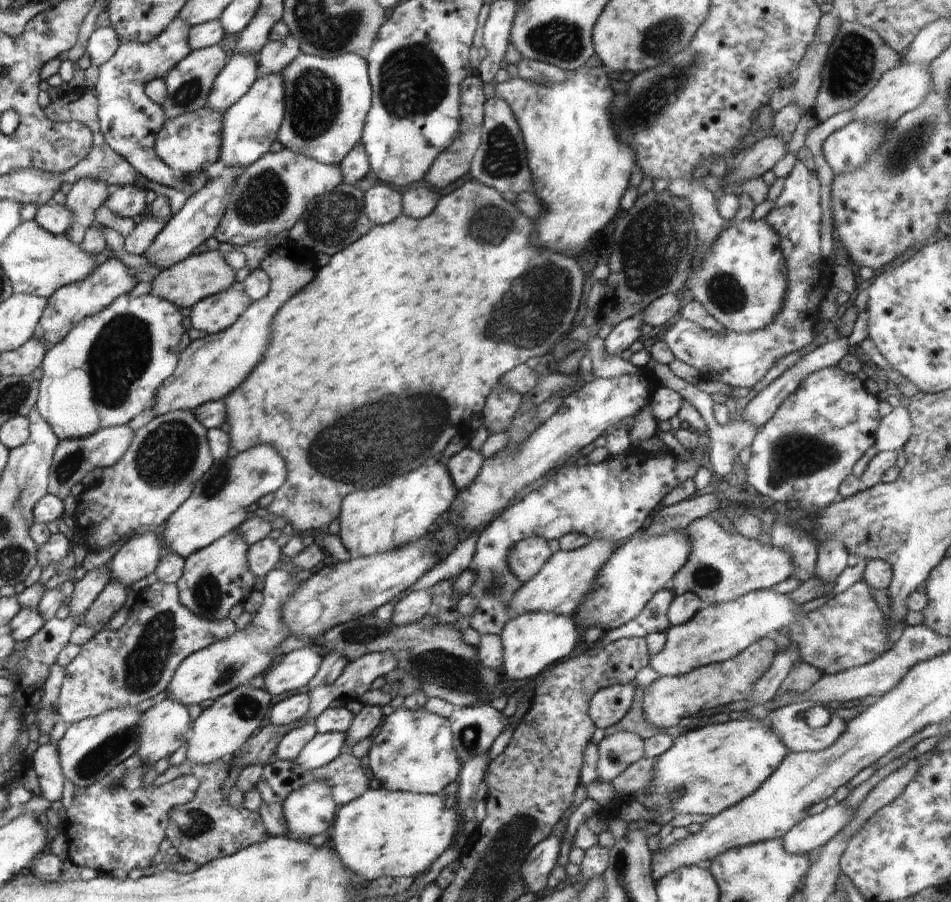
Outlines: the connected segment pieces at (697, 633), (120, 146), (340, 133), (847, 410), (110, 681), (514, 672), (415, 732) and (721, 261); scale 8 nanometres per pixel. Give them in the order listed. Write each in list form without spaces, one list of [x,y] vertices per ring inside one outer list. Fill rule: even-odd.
[[[865,581],[857,582],[825,604],[802,616],[788,594],[770,589],[748,592],[736,600],[705,605],[687,624],[671,625],[666,632],[666,645],[649,666],[662,676],[683,676],[698,666],[730,660],[767,637],[770,632],[789,629],[791,642],[798,644],[800,660],[823,674],[836,674],[873,662],[895,646],[899,635],[888,636],[883,613],[872,598]]]
[[[177,17],[162,34],[152,38],[148,44],[120,43],[114,56],[98,66],[98,80],[94,87],[98,93],[99,128],[107,144],[148,180],[185,194],[190,193],[189,180],[164,164],[155,150],[155,141],[167,121],[167,113],[162,105],[150,100],[145,92],[152,80],[165,79],[191,54],[190,33],[191,25]]]
[[[301,53],[282,70],[285,116],[277,140],[292,152],[310,156],[322,164],[338,164],[361,143],[371,108],[372,88],[368,64],[358,54],[321,58]]]
[[[837,366],[822,368],[818,372],[808,374],[802,382],[800,382],[799,389],[787,396],[782,402],[782,405],[776,410],[776,413],[757,431],[756,436],[752,440],[750,446],[750,460],[745,468],[746,479],[749,490],[758,496],[768,497],[774,502],[797,501],[799,504],[798,510],[804,512],[806,516],[818,516],[826,506],[840,502],[843,497],[839,493],[839,487],[844,480],[852,473],[853,466],[858,460],[876,443],[876,430],[880,427],[881,417],[878,412],[880,400],[878,396],[873,396],[867,392],[864,384],[854,374],[842,372]]]
[[[159,580],[144,589],[130,609],[128,620],[118,630],[98,631],[65,669],[65,678],[58,696],[59,717],[67,725],[75,724],[90,716],[98,716],[108,710],[122,710],[126,706],[137,706],[142,701],[154,698],[170,686],[172,676],[188,656],[210,647],[218,640],[230,638],[237,628],[228,617],[224,620],[204,620],[188,610],[179,600],[178,586]]]
[[[524,612],[509,619],[499,638],[504,648],[504,672],[512,680],[534,680],[546,668],[564,660],[574,652],[583,632],[574,617],[554,614],[554,612]]]
[[[425,706],[411,710],[402,707],[394,710],[390,716],[384,717],[382,722],[367,755],[374,779],[380,782],[381,788],[438,795],[449,784],[459,781],[461,763],[458,761],[458,754],[452,744],[452,730],[447,718],[428,712]]]
[[[765,219],[726,222],[718,238],[700,254],[700,260],[693,258],[694,270],[687,287],[724,329],[756,332],[774,322],[788,292],[788,276],[780,238]]]

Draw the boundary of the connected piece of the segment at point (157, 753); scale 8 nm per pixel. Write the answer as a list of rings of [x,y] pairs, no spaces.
[[[166,699],[143,714],[143,729],[136,754],[152,768],[156,762],[169,758],[182,746],[182,742],[176,740],[186,740],[186,732],[190,728],[188,706]]]

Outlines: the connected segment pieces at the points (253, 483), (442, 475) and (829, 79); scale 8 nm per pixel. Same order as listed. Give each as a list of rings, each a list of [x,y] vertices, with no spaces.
[[[256,444],[236,456],[226,454],[202,474],[192,494],[184,500],[161,528],[165,551],[186,559],[219,540],[224,534],[238,529],[248,518],[246,509],[254,503],[268,500],[283,485],[288,476],[280,454],[266,444]]]
[[[440,461],[422,464],[372,490],[350,492],[341,504],[340,540],[352,555],[361,556],[390,552],[408,542],[416,542],[435,531],[457,494],[447,466]]]
[[[857,21],[843,22],[824,62],[821,86],[813,107],[818,122],[824,122],[834,114],[853,110],[876,86],[880,76],[901,62],[902,58],[872,28]]]

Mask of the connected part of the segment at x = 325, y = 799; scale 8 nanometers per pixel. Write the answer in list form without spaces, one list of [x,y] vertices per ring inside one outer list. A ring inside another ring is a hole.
[[[318,775],[306,786],[294,790],[282,804],[287,837],[295,840],[310,840],[310,836],[325,834],[334,823],[338,806],[332,798],[330,786]]]

